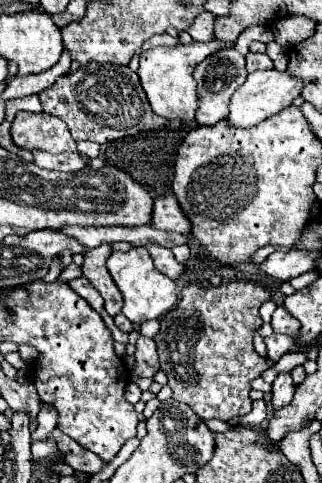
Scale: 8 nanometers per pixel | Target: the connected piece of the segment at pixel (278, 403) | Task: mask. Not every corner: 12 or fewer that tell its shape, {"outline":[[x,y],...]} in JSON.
{"outline":[[278,373],[272,407],[286,407],[294,397],[294,383],[288,373]]}

